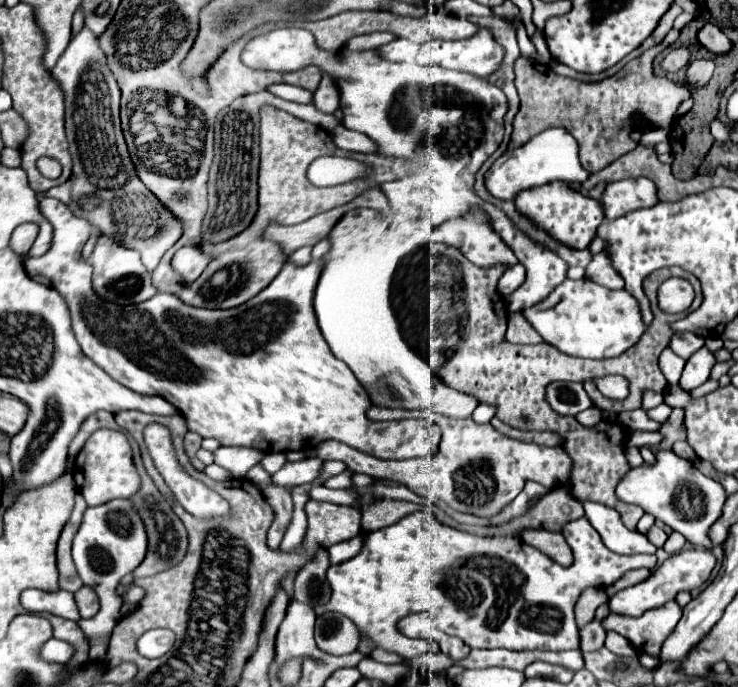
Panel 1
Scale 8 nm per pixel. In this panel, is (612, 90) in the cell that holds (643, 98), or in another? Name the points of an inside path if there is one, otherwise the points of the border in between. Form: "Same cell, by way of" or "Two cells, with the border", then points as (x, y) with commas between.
Same cell, by way of (642, 93), (616, 97)

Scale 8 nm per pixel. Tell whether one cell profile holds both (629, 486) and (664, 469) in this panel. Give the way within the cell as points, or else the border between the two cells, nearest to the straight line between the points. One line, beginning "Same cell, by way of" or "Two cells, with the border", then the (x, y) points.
Same cell, by way of (655, 473)

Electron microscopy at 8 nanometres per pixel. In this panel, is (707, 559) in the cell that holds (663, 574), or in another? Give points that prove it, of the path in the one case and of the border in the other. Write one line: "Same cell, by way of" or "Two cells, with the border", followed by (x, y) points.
Same cell, by way of (685, 566)

